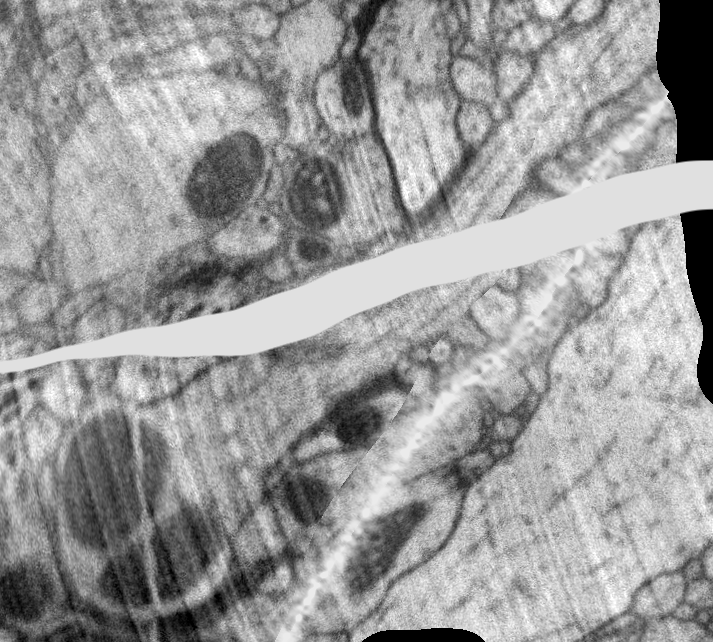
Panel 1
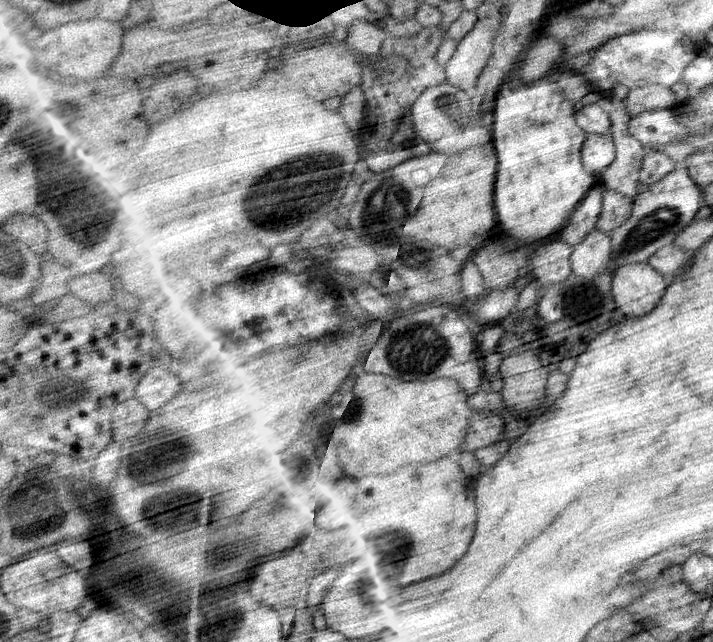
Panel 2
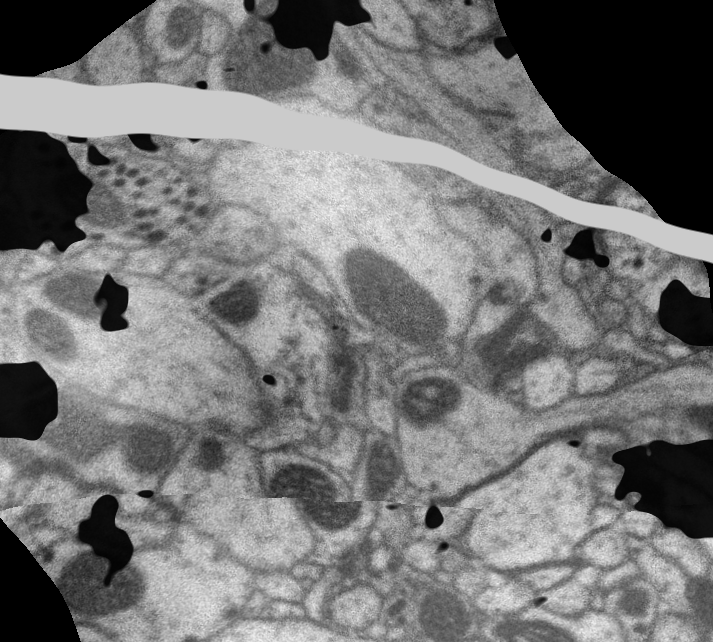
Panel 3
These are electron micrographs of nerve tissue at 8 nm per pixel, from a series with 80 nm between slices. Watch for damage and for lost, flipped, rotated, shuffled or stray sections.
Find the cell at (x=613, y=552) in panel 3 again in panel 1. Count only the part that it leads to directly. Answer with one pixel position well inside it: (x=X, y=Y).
(x=475, y=122)

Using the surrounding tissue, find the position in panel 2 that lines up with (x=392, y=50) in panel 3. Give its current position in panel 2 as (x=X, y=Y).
(x=114, y=55)

